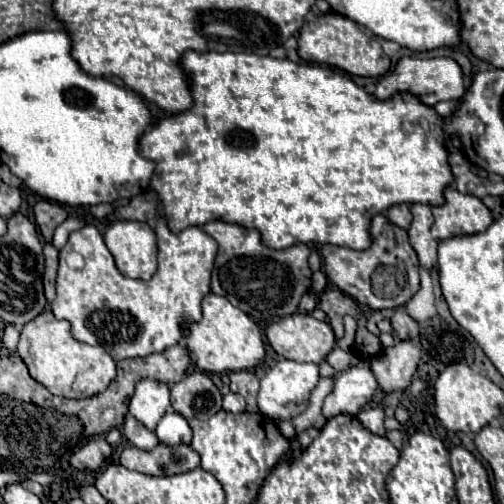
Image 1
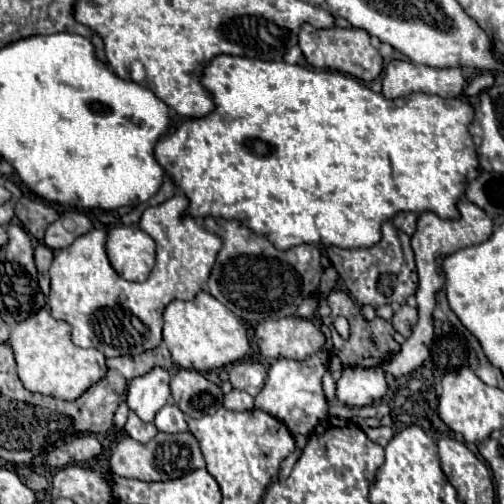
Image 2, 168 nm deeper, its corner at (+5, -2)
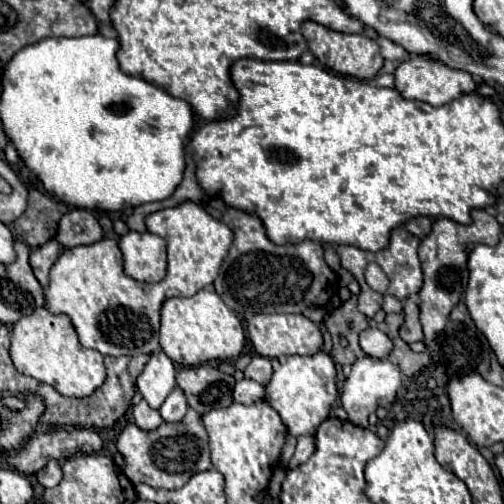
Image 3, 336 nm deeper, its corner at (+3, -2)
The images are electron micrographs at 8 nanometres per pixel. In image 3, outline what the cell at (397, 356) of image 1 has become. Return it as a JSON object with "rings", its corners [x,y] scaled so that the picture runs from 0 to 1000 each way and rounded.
{"rings":[[[938,417],[938,444],[931,448],[919,448],[891,433],[867,433],[859,440],[855,464],[831,488],[831,512],[835,512],[839,552],[843,552],[839,571],[831,579],[835,647],[843,659],[843,679],[855,679],[883,651],[895,611],[923,587],[923,571],[931,560],[931,536],[927,536],[931,500],[946,484],[982,488],[990,480],[990,468],[994,468],[994,448],[966,417]]]}

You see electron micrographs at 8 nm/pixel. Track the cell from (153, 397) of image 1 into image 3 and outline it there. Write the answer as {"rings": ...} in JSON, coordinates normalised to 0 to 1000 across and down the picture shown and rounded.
{"rings":[[[308,694],[296,706],[296,718],[288,722],[284,738],[272,750],[272,770],[292,794],[292,802],[308,813],[323,802],[331,782],[347,770],[347,722],[343,714],[323,698]]]}

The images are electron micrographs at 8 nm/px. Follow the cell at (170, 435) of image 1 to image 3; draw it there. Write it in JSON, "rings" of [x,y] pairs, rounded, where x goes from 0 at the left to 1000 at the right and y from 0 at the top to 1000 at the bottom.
{"rings":[[[351,766],[351,770],[327,790],[327,798],[319,802],[315,821],[323,825],[327,837],[355,837],[355,833],[367,825],[371,810],[375,810],[371,790],[367,790],[363,774]]]}

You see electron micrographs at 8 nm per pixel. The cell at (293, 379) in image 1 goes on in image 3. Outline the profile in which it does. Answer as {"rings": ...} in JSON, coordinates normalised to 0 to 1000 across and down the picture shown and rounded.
{"rings":[[[633,694],[621,706],[569,706],[546,730],[542,750],[526,774],[530,774],[526,794],[554,817],[577,865],[601,865],[601,857],[625,861],[633,841],[653,825],[653,813],[669,794],[665,718],[641,694]]]}

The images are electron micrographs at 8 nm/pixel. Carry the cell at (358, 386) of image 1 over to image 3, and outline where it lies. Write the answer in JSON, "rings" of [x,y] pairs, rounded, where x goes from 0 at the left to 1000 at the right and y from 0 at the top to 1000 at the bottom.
{"rings":[[[736,706],[712,710],[700,722],[700,734],[696,734],[692,750],[685,754],[681,778],[677,778],[677,806],[688,813],[692,837],[724,849],[728,825],[736,817],[744,817],[744,810],[752,810],[752,806],[772,806],[784,794],[796,762],[800,762],[800,742],[780,718],[756,714],[756,710],[736,710]]]}

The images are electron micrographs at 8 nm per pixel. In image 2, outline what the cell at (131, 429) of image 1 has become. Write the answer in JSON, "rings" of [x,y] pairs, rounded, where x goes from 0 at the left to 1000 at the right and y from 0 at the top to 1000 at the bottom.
{"rings":[[[256,817],[256,833],[248,841],[248,857],[272,873],[276,881],[292,881],[296,873],[304,873],[304,865],[312,861],[312,849],[304,841],[288,841],[276,833],[276,825],[268,817]]]}

